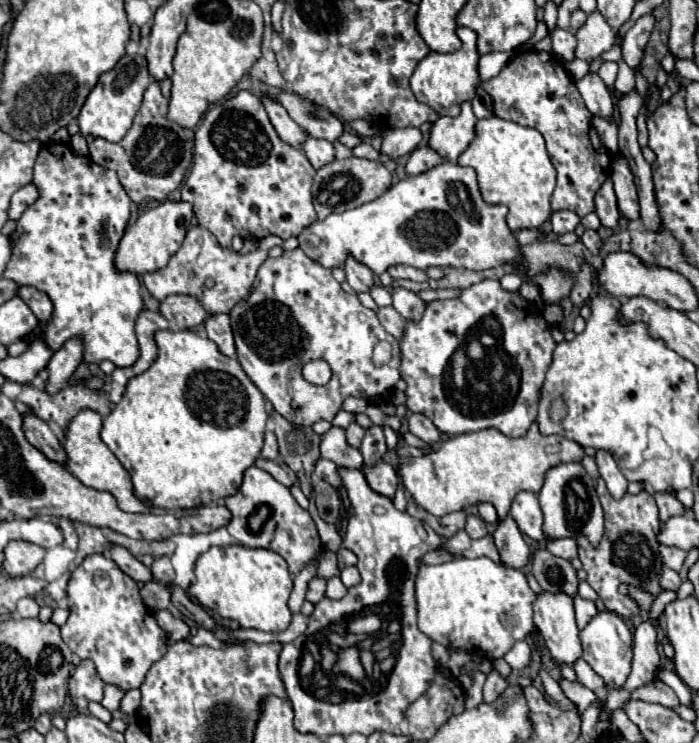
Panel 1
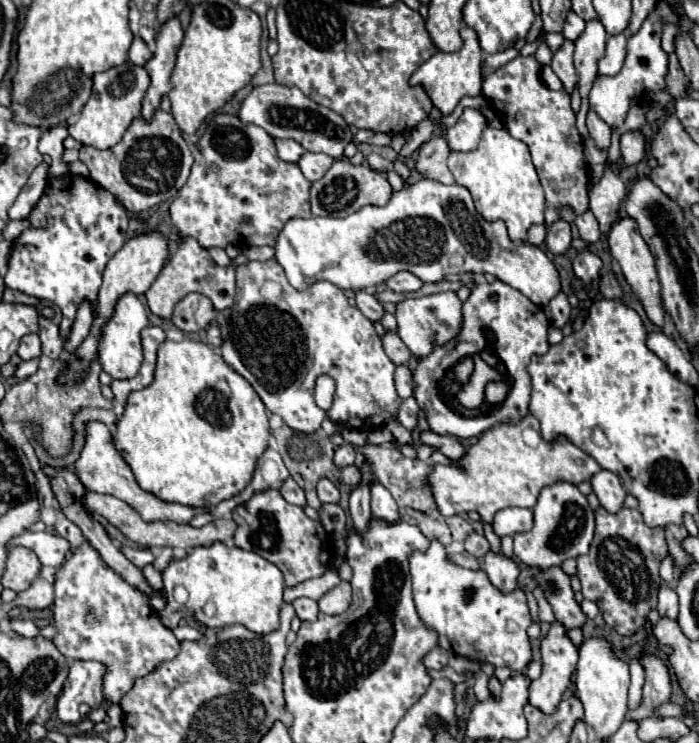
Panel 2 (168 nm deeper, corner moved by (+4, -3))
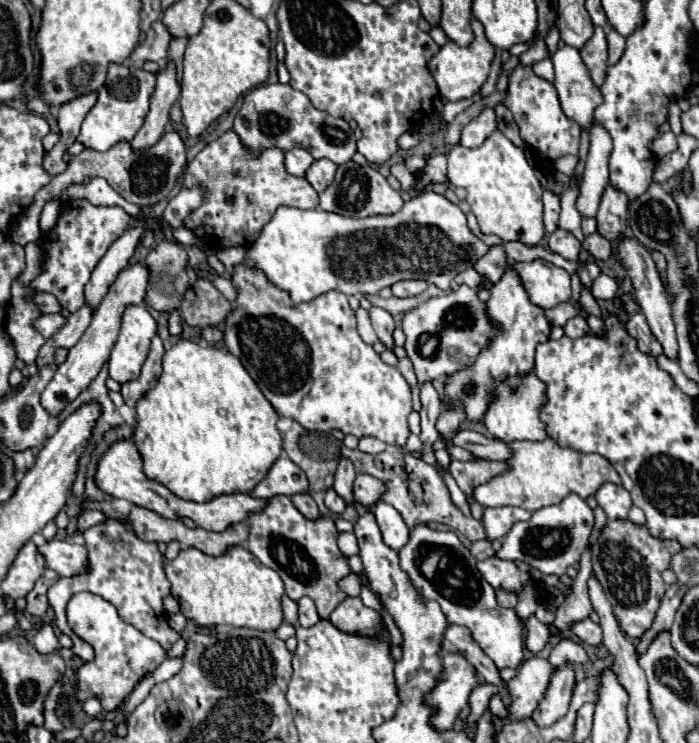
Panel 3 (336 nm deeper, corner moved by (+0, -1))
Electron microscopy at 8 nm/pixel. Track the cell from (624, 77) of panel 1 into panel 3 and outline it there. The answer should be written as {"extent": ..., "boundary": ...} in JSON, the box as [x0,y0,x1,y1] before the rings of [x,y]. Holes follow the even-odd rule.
{"extent":[596,185,628,241],"boundary":[[[608,185],[602,193],[600,207],[596,213],[598,233],[608,241],[616,241],[626,231],[626,215],[628,215],[628,197],[624,191],[616,191],[616,187]]]}

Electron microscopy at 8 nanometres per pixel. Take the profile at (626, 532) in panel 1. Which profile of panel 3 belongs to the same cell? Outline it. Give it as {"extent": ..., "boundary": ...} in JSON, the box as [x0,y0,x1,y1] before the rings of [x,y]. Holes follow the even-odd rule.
{"extent":[590,519,680,639],"boundary":[[[628,519],[606,521],[600,531],[600,537],[590,547],[594,575],[604,587],[604,593],[608,595],[608,601],[614,607],[614,615],[620,629],[630,639],[640,639],[644,631],[652,627],[652,619],[656,617],[660,599],[666,591],[662,571],[670,567],[670,557],[680,549],[680,543],[672,539],[656,539],[650,535],[646,525],[636,525]]]}

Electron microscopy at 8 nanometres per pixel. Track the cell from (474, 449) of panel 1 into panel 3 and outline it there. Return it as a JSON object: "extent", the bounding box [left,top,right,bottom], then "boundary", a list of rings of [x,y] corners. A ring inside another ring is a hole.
{"extent":[472,437,620,511],"boundary":[[[550,437],[544,441],[512,441],[508,447],[512,451],[510,459],[506,461],[508,471],[492,477],[472,491],[472,499],[482,507],[516,505],[528,511],[538,511],[546,505],[560,503],[568,493],[578,493],[582,499],[586,499],[606,481],[620,483],[620,477],[608,459],[596,453],[580,453],[570,447],[560,447]]]}

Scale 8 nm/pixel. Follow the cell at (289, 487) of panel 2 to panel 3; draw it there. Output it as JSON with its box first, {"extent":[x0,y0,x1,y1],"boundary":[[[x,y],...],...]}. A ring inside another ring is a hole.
{"extent":[290,493,320,519],"boundary":[[[304,493],[304,495],[292,495],[290,499],[292,499],[294,507],[296,507],[304,517],[308,517],[308,519],[316,519],[316,517],[320,515],[320,511],[318,511],[314,499],[312,499],[308,493]]]}

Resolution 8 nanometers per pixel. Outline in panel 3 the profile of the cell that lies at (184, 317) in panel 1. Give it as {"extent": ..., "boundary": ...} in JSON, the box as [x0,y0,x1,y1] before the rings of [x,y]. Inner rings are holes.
{"extent":[180,279,232,327],"boundary":[[[206,279],[194,281],[180,305],[182,321],[190,327],[210,327],[220,325],[226,315],[232,311],[230,301],[224,299],[224,295]]]}

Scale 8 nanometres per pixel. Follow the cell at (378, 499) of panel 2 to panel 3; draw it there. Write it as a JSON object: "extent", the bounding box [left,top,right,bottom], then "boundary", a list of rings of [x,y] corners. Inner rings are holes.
{"extent":[372,499,410,551],"boundary":[[[382,499],[380,503],[376,503],[376,507],[372,507],[372,513],[376,515],[376,521],[380,525],[384,543],[396,551],[402,549],[404,543],[408,543],[408,535],[410,535],[410,529],[404,523],[402,515],[390,503]]]}

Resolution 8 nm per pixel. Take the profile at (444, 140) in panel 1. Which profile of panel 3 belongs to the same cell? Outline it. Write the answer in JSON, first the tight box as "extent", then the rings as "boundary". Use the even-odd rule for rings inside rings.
{"extent":[460,107,496,147],"boundary":[[[486,107],[476,119],[472,119],[472,123],[468,123],[462,131],[462,139],[460,145],[464,147],[478,147],[484,143],[484,139],[496,129],[496,113],[494,109]]]}

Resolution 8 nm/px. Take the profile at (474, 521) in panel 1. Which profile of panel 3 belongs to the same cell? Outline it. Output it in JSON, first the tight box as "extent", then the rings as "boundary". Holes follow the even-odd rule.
{"extent":[470,539,496,559],"boundary":[[[480,539],[480,541],[474,541],[474,543],[472,543],[470,553],[472,553],[476,559],[488,559],[488,557],[492,557],[496,551],[494,551],[490,539]]]}

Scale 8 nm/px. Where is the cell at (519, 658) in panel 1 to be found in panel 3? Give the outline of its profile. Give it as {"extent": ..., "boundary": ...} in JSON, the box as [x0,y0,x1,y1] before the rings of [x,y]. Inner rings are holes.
{"extent":[468,683,500,723],"boundary":[[[482,683],[478,687],[472,689],[470,693],[470,717],[468,717],[468,723],[474,723],[482,717],[482,713],[488,709],[488,701],[492,695],[496,695],[500,691],[500,687],[492,685],[492,683]]]}

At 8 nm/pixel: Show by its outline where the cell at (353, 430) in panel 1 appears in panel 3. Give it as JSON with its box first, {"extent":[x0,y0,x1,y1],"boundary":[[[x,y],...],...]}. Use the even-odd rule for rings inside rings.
{"extent":[334,459,354,505],"boundary":[[[340,459],[338,469],[336,469],[336,479],[334,479],[334,491],[350,505],[354,501],[352,497],[352,483],[354,483],[354,465],[350,459]]]}

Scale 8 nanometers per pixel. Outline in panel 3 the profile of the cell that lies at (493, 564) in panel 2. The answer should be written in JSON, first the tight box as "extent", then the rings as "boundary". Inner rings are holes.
{"extent":[496,587,518,607],"boundary":[[[502,587],[496,589],[496,599],[498,599],[500,607],[516,607],[516,603],[518,603],[518,595],[514,591],[504,591]]]}

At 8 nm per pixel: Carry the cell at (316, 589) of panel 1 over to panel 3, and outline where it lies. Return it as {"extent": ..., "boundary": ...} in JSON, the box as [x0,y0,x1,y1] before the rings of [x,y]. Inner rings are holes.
{"extent":[298,597,320,627],"boundary":[[[302,597],[302,599],[298,601],[298,623],[300,623],[302,627],[312,627],[312,625],[316,625],[318,621],[320,621],[320,617],[318,617],[318,611],[316,611],[314,601],[308,599],[308,597]]]}

